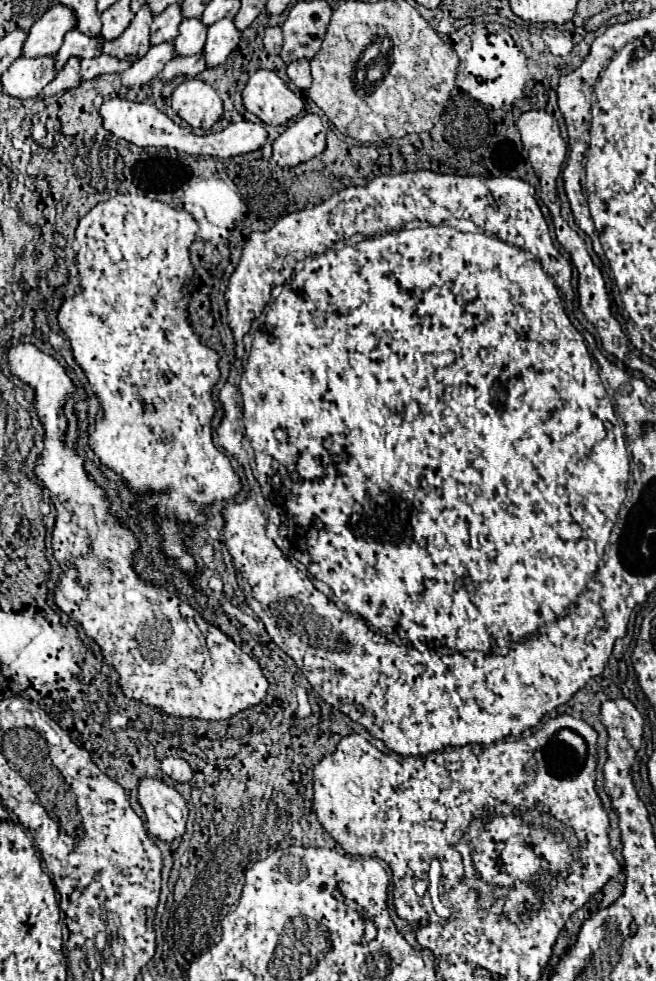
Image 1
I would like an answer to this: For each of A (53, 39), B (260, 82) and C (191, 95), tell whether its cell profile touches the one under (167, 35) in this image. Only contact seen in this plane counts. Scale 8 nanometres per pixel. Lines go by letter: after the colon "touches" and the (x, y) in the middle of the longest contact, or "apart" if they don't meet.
A: apart
B: apart
C: apart

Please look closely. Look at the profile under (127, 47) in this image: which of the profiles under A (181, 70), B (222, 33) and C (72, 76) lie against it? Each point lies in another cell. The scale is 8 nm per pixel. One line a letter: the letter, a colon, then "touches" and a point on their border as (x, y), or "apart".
A: apart
B: apart
C: apart

